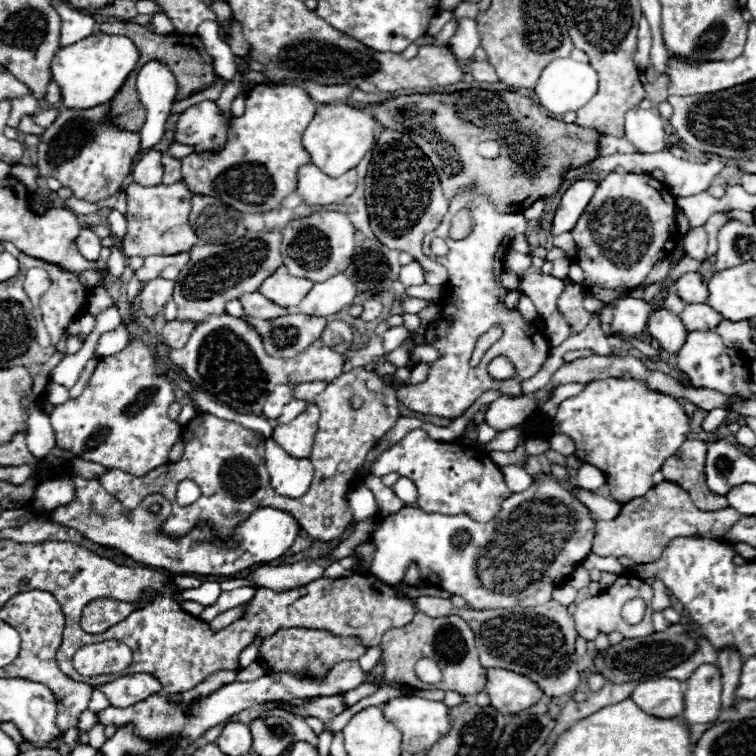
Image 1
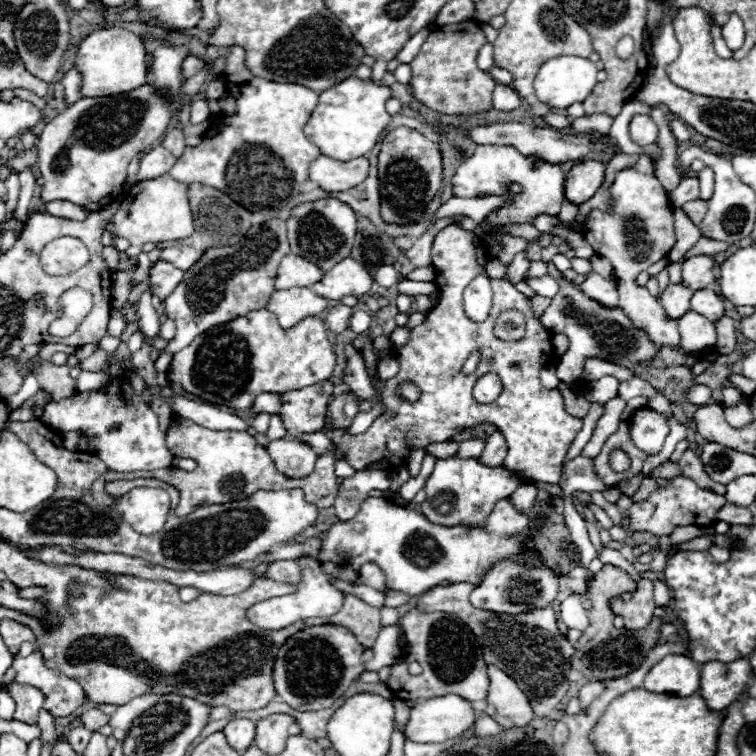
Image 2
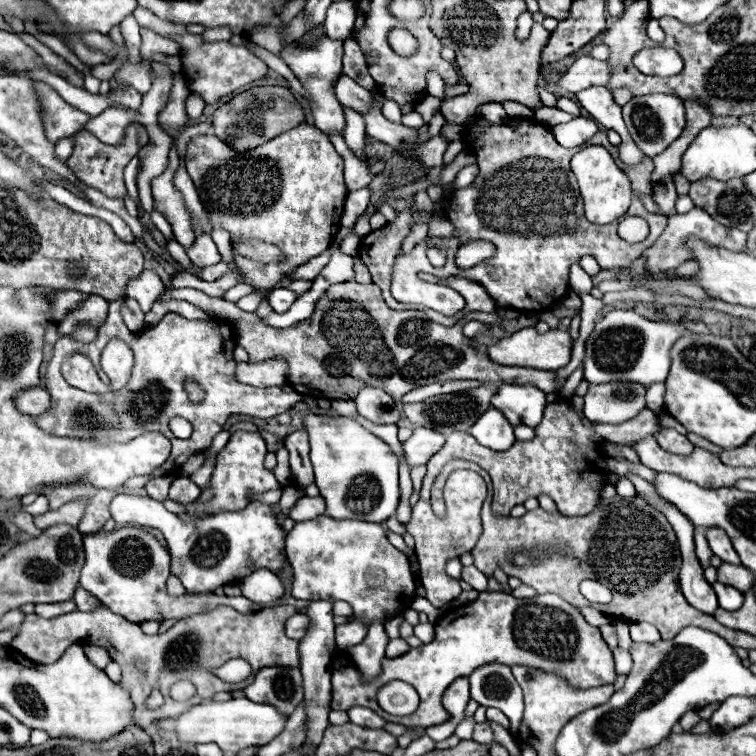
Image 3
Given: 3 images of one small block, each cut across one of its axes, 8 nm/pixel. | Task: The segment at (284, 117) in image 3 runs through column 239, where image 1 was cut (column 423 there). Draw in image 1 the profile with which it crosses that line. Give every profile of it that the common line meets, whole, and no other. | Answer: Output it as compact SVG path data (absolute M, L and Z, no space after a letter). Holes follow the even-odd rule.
M466 90L466 92L454 92L454 94L412 94L412 96L398 96L388 100L384 106L372 110L378 124L390 130L398 130L408 134L430 158L436 176L440 178L442 190L446 200L452 200L464 186L470 182L476 184L476 190L494 204L498 212L524 212L532 202L536 202L542 196L550 196L558 190L564 174L564 166L580 166L598 156L596 144L600 134L582 128L578 124L566 124L554 118L548 118L542 114L542 108L526 96L520 96L516 92L494 92L494 90ZM482 140L500 140L500 156L494 160L482 158L478 154L478 144ZM518 170L516 176L512 172Z

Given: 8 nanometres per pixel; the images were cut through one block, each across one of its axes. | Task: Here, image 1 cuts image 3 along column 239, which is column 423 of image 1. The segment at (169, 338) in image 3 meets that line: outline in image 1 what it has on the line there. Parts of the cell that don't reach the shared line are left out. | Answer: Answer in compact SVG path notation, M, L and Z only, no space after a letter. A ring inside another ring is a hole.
M472 198L474 202L464 208L472 208L472 232L464 238L464 240L452 240L448 236L448 228L450 228L450 220L452 220L452 212L448 212L442 220L442 224L438 226L438 230L430 232L424 240L432 240L434 236L442 236L448 246L450 252L446 256L438 256L436 260L448 270L448 284L446 284L446 292L444 292L444 310L442 310L442 320L446 320L446 328L440 332L440 340L436 340L436 344L432 344L440 358L436 362L430 362L430 372L428 372L428 380L416 386L406 386L398 390L398 398L400 402L412 410L412 412L420 412L420 414L432 414L432 416L440 416L440 418L448 418L454 420L458 418L464 410L468 410L476 398L480 394L484 394L486 390L496 390L500 394L522 394L522 382L532 378L538 368L544 364L544 360L548 358L548 348L542 346L536 348L536 344L532 342L530 336L544 336L534 324L524 322L522 314L514 308L508 310L504 304L504 298L508 294L508 290L502 286L500 282L500 272L494 272L494 260L496 260L496 252L500 250L500 246L508 240L504 238L514 238L518 232L522 234L526 230L526 220L522 214L500 214L494 210L494 206L482 198ZM502 324L504 326L504 338L498 340L486 352L482 358L482 362L478 364L478 368L470 368L470 354L474 350L476 340L490 330L492 326ZM504 356L514 364L516 368L516 376L504 382L496 382L488 376L486 366L490 364L492 358Z

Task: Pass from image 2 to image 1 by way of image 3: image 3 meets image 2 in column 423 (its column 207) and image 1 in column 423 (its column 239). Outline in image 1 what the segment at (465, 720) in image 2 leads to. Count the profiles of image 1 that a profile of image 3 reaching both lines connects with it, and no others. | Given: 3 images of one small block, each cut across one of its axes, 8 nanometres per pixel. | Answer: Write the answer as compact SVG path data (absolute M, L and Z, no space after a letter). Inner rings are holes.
M400 696L400 698L392 698L388 700L386 706L382 706L386 720L392 720L392 724L396 724L396 728L400 728L402 732L402 748L406 752L428 752L432 748L432 744L436 744L444 734L450 732L450 708L444 702L434 702L434 700L426 700L426 698L418 698L418 696Z

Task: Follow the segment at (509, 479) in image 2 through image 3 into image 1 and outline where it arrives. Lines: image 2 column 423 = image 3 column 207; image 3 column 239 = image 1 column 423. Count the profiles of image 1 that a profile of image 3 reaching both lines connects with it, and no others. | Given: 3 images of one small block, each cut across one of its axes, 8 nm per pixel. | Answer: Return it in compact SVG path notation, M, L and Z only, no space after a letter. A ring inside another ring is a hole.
M424 430L408 432L398 444L388 448L372 464L374 476L396 472L410 478L418 488L418 506L424 512L440 514L468 514L474 520L492 520L500 512L502 502L512 494L504 482L500 468L490 462L484 464L484 452L460 444L442 444L432 440Z

